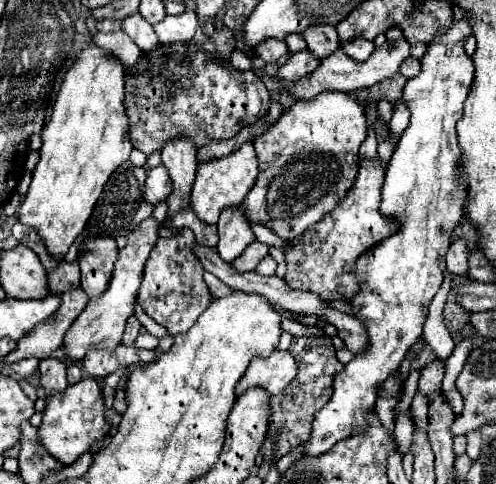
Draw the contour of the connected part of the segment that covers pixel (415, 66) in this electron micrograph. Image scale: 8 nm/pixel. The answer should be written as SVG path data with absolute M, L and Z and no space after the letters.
M414 57L404 59L404 61L402 61L402 65L400 65L400 73L402 73L406 79L416 77L416 73L418 73L418 71L420 71L420 61L418 61L418 59L414 59Z

